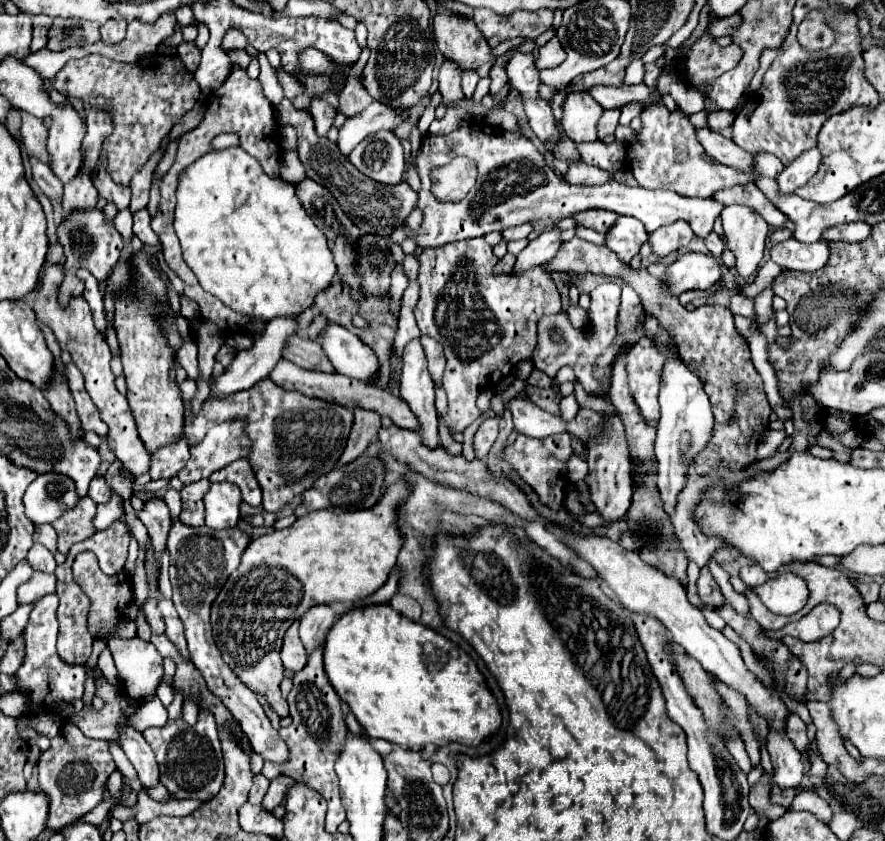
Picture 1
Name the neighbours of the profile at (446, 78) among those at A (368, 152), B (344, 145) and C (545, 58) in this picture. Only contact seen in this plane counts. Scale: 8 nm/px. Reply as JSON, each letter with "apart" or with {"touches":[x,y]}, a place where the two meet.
{"A":"apart","B":"apart","C":"apart"}

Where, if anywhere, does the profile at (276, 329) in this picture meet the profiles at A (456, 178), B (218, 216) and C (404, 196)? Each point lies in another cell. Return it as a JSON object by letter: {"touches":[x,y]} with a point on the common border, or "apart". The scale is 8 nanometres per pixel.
{"A":"apart","B":{"touches":[281,316]},"C":"apart"}

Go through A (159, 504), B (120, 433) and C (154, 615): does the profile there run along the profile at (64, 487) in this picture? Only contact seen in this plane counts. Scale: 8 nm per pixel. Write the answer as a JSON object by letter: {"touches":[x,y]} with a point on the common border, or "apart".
{"A":"apart","B":"apart","C":"apart"}

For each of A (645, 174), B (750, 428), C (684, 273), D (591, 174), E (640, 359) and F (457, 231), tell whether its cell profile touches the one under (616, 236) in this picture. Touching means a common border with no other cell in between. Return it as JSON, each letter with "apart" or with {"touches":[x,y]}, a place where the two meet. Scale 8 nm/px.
{"A":"apart","B":{"touches":[615,254]},"C":"apart","D":"apart","E":"apart","F":{"touches":[637,220]}}

